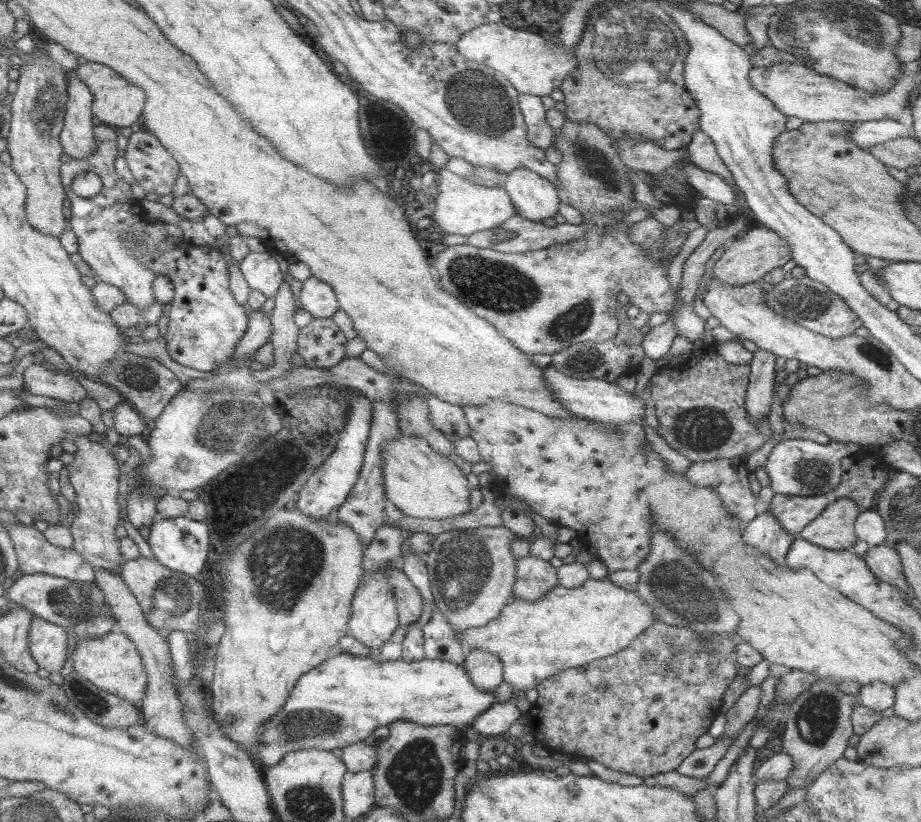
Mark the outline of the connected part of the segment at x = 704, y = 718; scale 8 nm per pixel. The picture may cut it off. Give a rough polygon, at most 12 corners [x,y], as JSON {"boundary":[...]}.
{"boundary":[[655,620],[539,682],[543,753],[676,771],[738,638]]}

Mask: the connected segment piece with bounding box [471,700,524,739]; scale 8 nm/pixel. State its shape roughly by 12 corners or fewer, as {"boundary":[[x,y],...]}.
{"boundary":[[509,700],[496,701],[474,720],[486,739],[508,731],[524,712]]}

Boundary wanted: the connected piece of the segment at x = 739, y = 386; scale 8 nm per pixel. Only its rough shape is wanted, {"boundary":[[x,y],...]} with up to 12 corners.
{"boundary":[[707,341],[657,368],[658,434],[690,462],[746,458],[770,440],[746,408],[750,365]]}

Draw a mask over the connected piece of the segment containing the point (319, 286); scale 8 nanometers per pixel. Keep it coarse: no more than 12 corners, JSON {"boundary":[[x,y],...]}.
{"boundary":[[308,277],[297,287],[300,306],[313,318],[339,309],[329,284]]}

